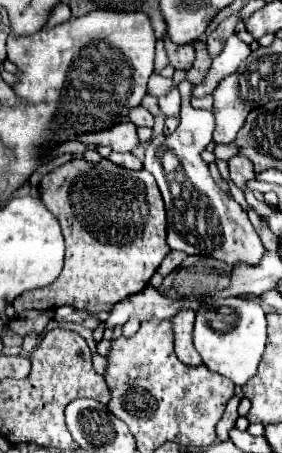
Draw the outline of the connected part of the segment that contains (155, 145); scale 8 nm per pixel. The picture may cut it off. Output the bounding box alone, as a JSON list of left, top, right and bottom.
[144,80,264,264]

